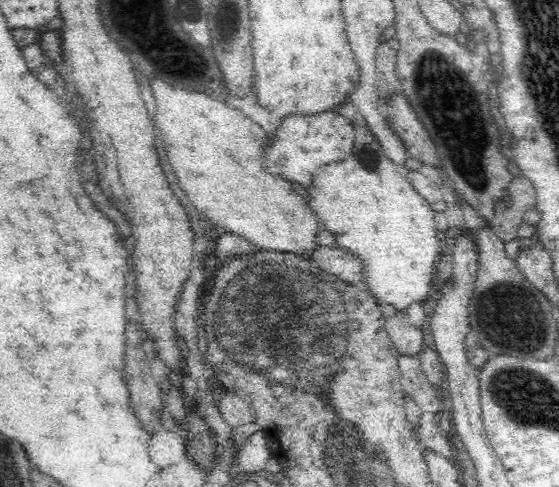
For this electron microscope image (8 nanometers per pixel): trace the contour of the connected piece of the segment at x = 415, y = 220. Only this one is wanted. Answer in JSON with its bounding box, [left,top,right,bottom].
[306,120,443,311]

